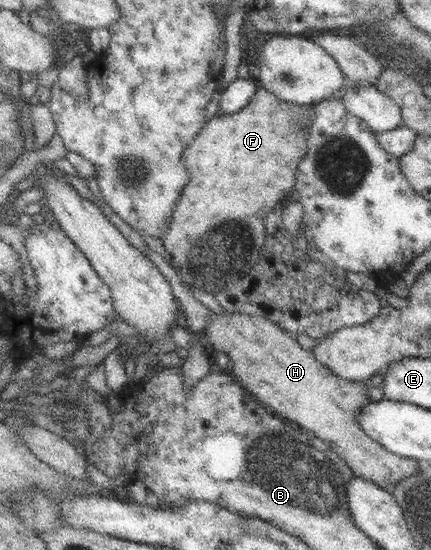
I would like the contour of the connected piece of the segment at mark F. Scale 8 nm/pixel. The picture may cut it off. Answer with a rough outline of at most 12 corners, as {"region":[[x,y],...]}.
{"region":[[259,87],[182,152],[160,239],[190,291],[251,273],[313,104]]}

